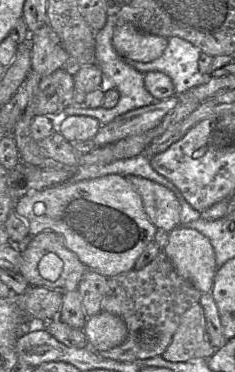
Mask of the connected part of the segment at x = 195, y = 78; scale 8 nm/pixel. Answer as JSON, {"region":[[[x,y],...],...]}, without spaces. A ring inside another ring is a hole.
{"region":[[[174,36],[168,38],[168,45],[165,51],[156,60],[152,62],[139,62],[125,59],[125,61],[130,66],[144,74],[147,72],[159,71],[168,75],[174,84],[175,94],[179,95],[184,94],[186,91],[206,84],[210,81],[211,76],[209,74],[201,73],[199,69],[199,58],[201,53],[202,51],[198,47],[180,37]]]}

